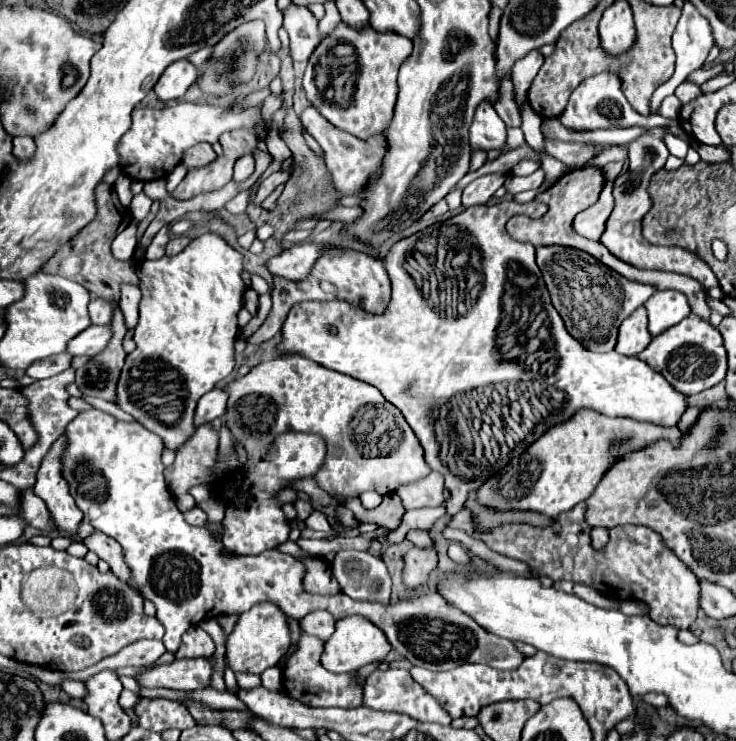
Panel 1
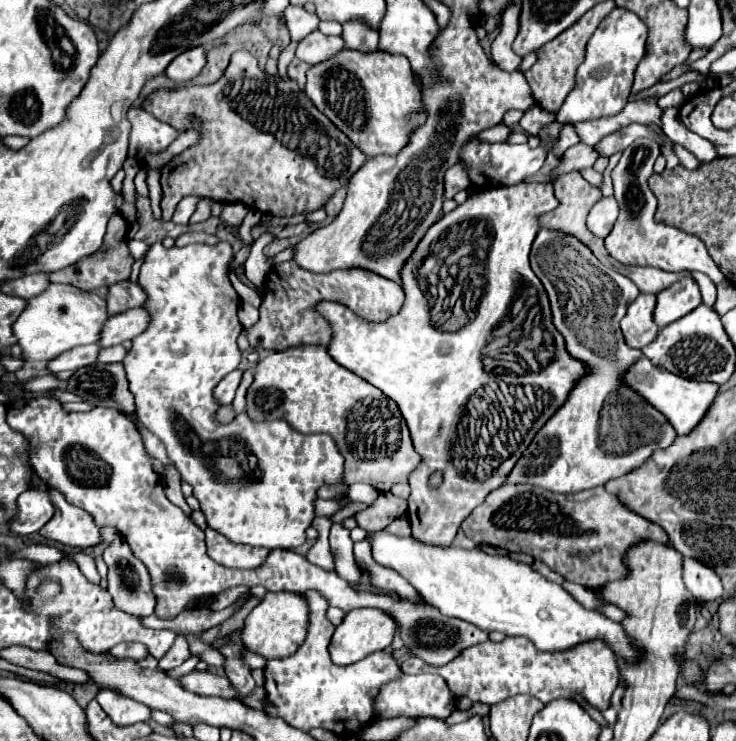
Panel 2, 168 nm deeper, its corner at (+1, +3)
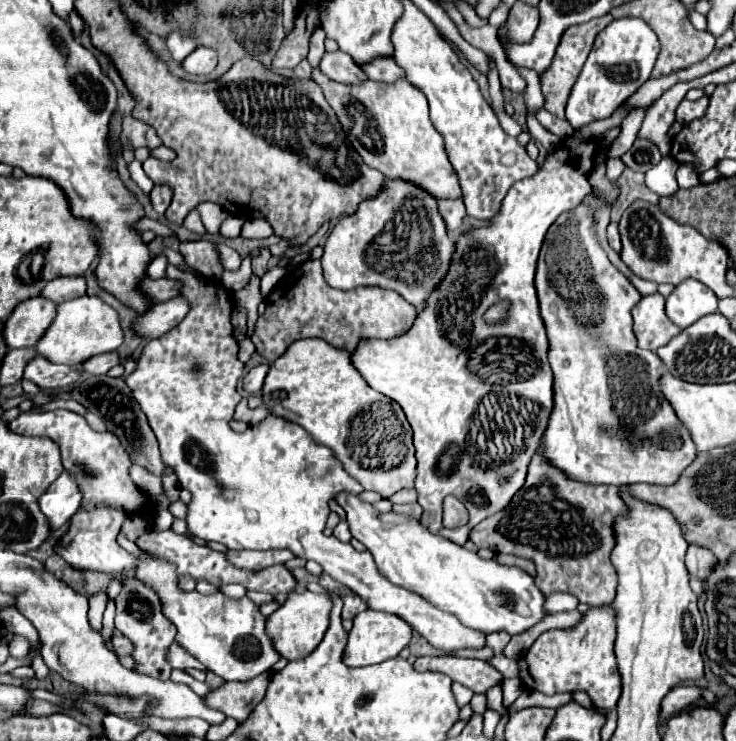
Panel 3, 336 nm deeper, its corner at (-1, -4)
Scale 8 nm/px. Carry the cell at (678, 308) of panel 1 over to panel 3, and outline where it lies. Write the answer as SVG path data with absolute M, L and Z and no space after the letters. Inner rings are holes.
M684 280L666 298L666 314L680 328L688 328L698 318L716 310L718 310L716 294L698 280Z

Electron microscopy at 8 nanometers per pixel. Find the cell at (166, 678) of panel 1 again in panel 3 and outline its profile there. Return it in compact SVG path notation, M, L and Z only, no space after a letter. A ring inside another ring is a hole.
M272 670L248 682L226 682L222 688L216 688L214 694L210 694L210 698L204 698L204 702L230 718L244 722L250 710L254 710L254 706L264 698L270 680Z

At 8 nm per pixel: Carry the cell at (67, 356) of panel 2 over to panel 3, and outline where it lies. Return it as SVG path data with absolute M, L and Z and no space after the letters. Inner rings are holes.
M106 352L106 354L98 354L90 360L86 360L82 364L82 368L90 374L106 374L110 368L120 364L120 354L118 352Z

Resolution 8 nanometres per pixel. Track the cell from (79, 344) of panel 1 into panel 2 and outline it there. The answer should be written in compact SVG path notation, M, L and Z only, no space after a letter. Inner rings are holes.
M142 307L128 309L126 313L120 315L112 315L110 319L104 321L98 345L112 347L126 339L134 339L140 331L144 331L146 325L148 325L148 313Z

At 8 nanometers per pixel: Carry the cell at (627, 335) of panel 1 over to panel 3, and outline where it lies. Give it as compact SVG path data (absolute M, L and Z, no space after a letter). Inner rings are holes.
M650 294L644 296L634 308L634 334L638 338L640 348L648 348L656 352L660 346L666 346L674 336L682 332L676 324L672 324L664 312L664 296L662 294Z

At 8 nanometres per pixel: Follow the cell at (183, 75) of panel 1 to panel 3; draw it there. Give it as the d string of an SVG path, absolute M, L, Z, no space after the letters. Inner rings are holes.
M198 46L186 60L184 60L184 70L188 74L198 74L198 76L206 76L210 74L218 64L218 54L214 52L214 48L208 46Z

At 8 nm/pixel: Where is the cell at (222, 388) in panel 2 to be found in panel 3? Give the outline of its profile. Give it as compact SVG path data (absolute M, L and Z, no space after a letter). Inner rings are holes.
M268 362L254 366L254 368L246 374L246 378L244 378L244 390L248 390L248 392L260 392L268 368L270 368Z

